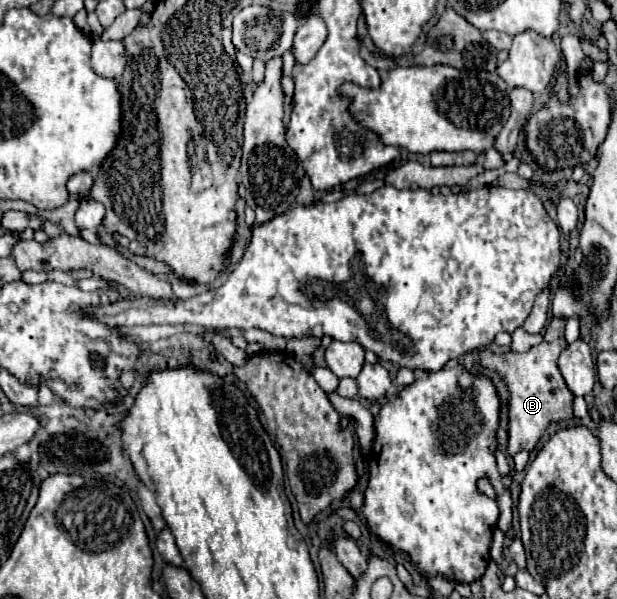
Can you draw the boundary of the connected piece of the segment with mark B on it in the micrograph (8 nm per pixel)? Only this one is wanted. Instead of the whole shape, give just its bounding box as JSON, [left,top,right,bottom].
[480,318,574,456]

